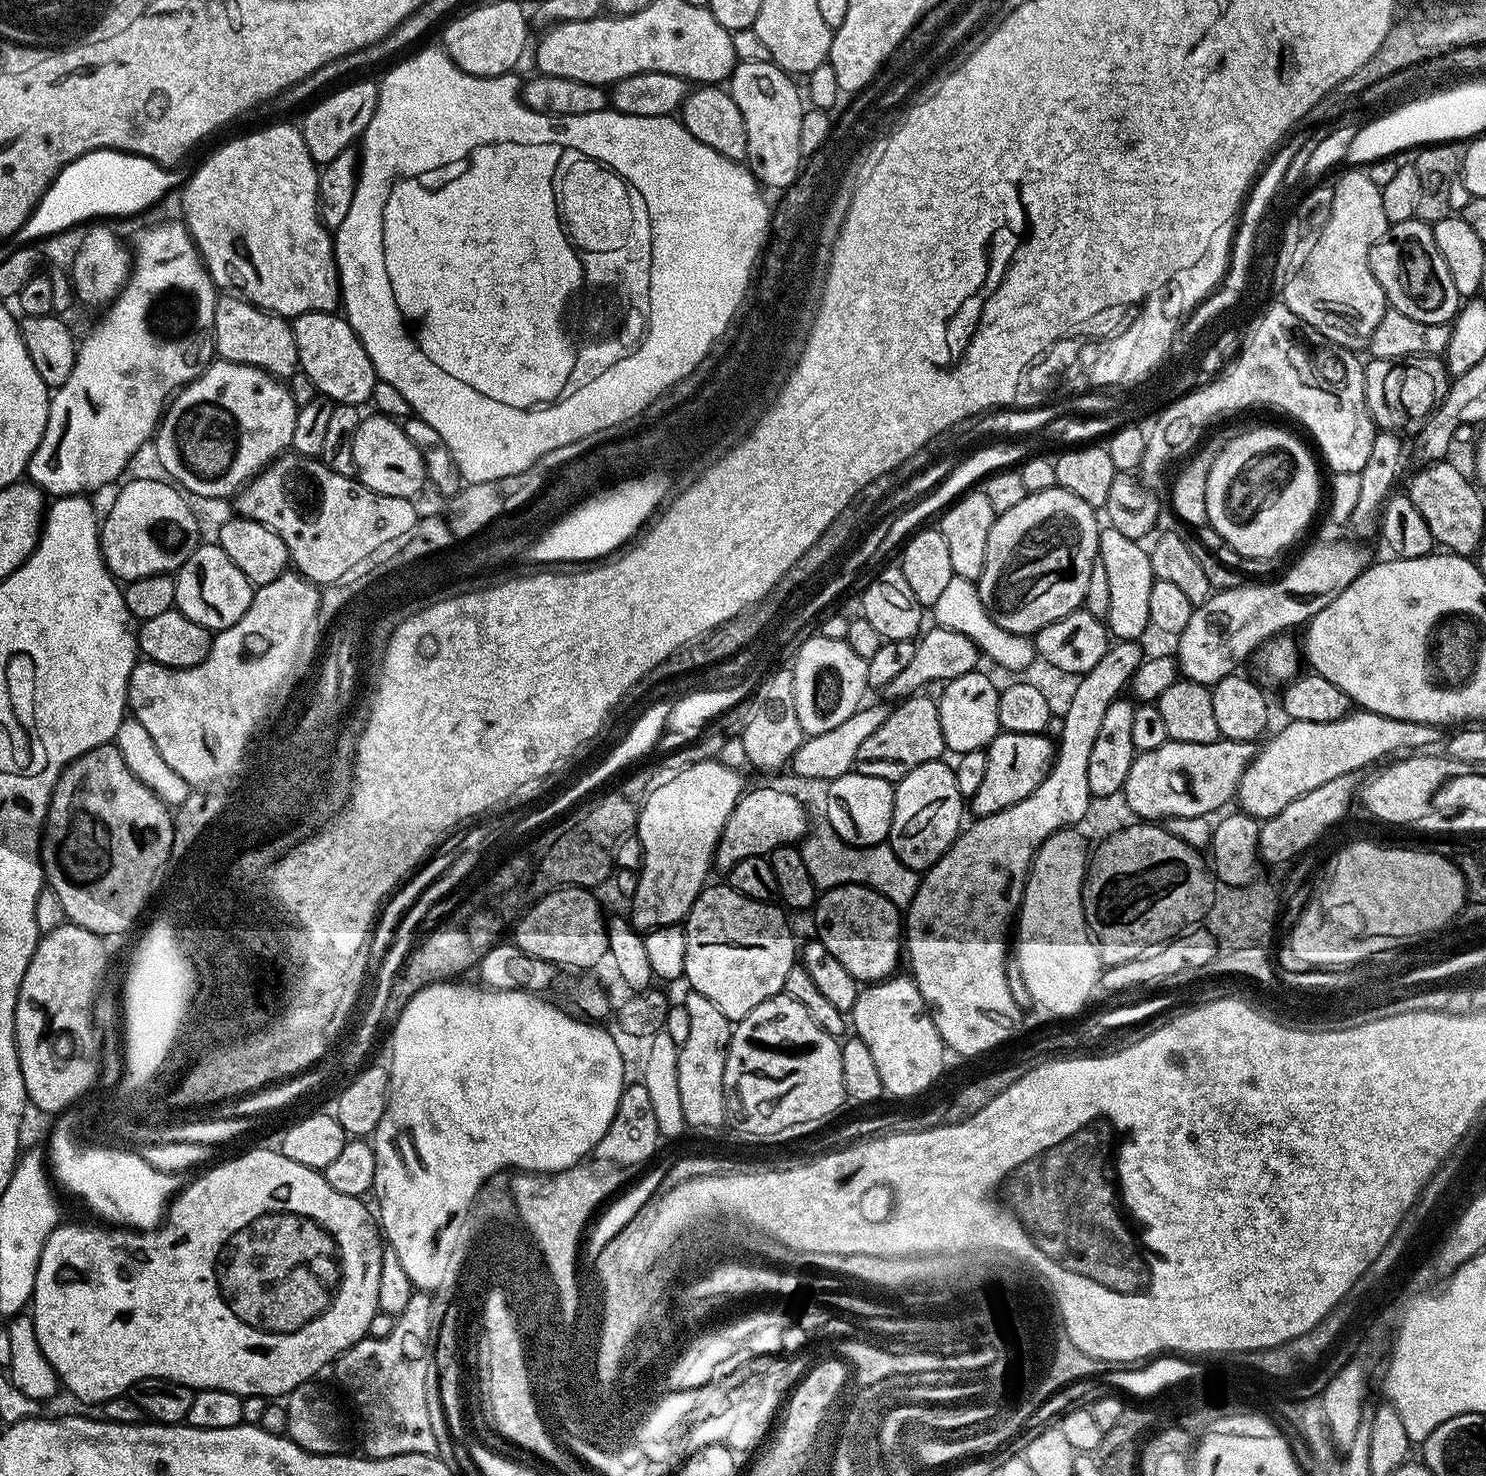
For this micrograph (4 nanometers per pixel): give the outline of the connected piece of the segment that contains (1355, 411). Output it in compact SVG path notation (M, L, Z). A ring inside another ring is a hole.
M1283 302L1271 304L1247 321L1238 355L1223 375L1172 401L1156 416L1156 425L1147 433L1144 461L1139 466L1141 473L1156 476L1171 460L1183 461L1192 456L1204 431L1223 416L1243 408L1264 408L1267 404L1308 427L1333 473L1362 471L1378 431L1364 393L1362 360L1355 351L1341 351L1340 381L1335 384L1320 368L1331 366L1337 349L1324 342L1307 348L1296 337L1298 324L1291 310Z

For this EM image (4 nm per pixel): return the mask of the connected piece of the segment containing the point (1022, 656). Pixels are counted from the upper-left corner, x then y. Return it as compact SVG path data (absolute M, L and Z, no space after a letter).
M952 576L942 590L938 602L930 605L930 616L934 619L935 627L945 628L946 630L958 630L958 634L966 634L975 642L976 647L980 649L985 657L988 656L1000 668L1005 668L1008 672L1024 672L1032 663L1037 663L1035 643L1027 636L1010 634L998 626L990 618L986 606L982 606L982 598L978 594L976 584L973 581L962 578L961 576Z

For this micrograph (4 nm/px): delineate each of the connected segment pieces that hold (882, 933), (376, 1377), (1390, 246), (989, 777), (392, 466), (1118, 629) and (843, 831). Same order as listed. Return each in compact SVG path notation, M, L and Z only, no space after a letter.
M838 884L814 904L815 935L858 982L883 982L902 960L902 912L867 884Z
M413 1291L406 1308L395 1317L393 1330L387 1339L368 1336L347 1348L334 1361L337 1382L352 1395L353 1402L360 1407L360 1420L364 1423L363 1455L373 1460L402 1454L434 1456L441 1451L440 1440L436 1437L436 1424L432 1421L434 1400L433 1397L432 1400L428 1397L428 1376L430 1380L430 1373L434 1368L432 1299L427 1291Z
M1413 218L1391 225L1388 233L1374 242L1368 265L1374 278L1378 278L1378 286L1382 286L1385 301L1395 311L1406 314L1406 318L1448 324L1461 307L1462 298L1458 290L1454 290L1450 270L1446 270L1446 262L1442 262L1442 254L1438 254L1438 246L1434 246L1431 227L1423 220Z
M997 732L987 749L988 761L982 786L970 798L970 812L973 817L989 816L1014 802L1022 802L1050 774L1052 763L1056 761L1057 745L1044 732L1018 734L1017 732Z
M371 415L361 419L358 434L354 434L356 476L361 484L378 494L416 498L426 487L425 469L418 446L410 442L403 427L393 417Z
M1109 526L1101 527L1098 559L1106 566L1106 583L1110 586L1110 610L1106 627L1120 642L1136 642L1150 625L1150 586L1153 582L1149 549L1139 540L1131 540L1125 534Z
M853 770L828 781L829 797L823 815L828 819L827 827L832 828L842 842L853 844L855 848L873 848L891 837L896 784L888 779L887 775L875 776L866 770Z

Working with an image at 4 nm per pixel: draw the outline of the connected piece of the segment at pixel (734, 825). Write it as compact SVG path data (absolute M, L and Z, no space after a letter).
M771 786L756 788L753 792L745 791L729 816L720 840L716 846L714 864L724 874L732 871L733 866L742 862L742 858L751 856L767 857L776 848L795 845L803 841L809 831L809 809L800 804L798 798L792 797L782 789Z

